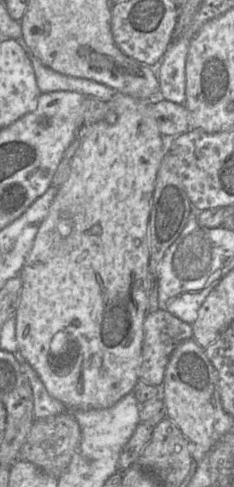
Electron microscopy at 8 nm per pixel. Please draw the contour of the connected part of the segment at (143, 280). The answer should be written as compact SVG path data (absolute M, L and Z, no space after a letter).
M116 92L115 95L107 102L110 112L114 112L117 116L116 122L110 124L106 119L100 120L93 125L91 125L86 131L85 136L75 152L75 155L72 159L72 164L70 168L70 174L65 183L59 187L58 192L50 206L49 213L43 223L40 226L40 229L35 237L34 244L26 258L24 266L20 272L22 279L22 288L20 290L20 301L18 308L16 310L16 339L18 342L18 355L20 359L29 363L33 369L37 372L44 386L46 387L48 393L53 398L61 401L68 409L104 409L109 408L115 405L119 400L121 400L125 395L133 391L136 383L140 379L139 370L141 365L141 356L142 356L142 343L144 336L144 320L148 313L148 295L149 295L149 259L150 259L150 249L149 249L149 232L148 232L148 223L150 218L151 210L151 201L155 186L155 180L157 171L167 152L167 144L164 144L162 140L162 135L159 131L157 122L152 118L146 115L146 103L151 103L152 101L140 101L132 96Z

